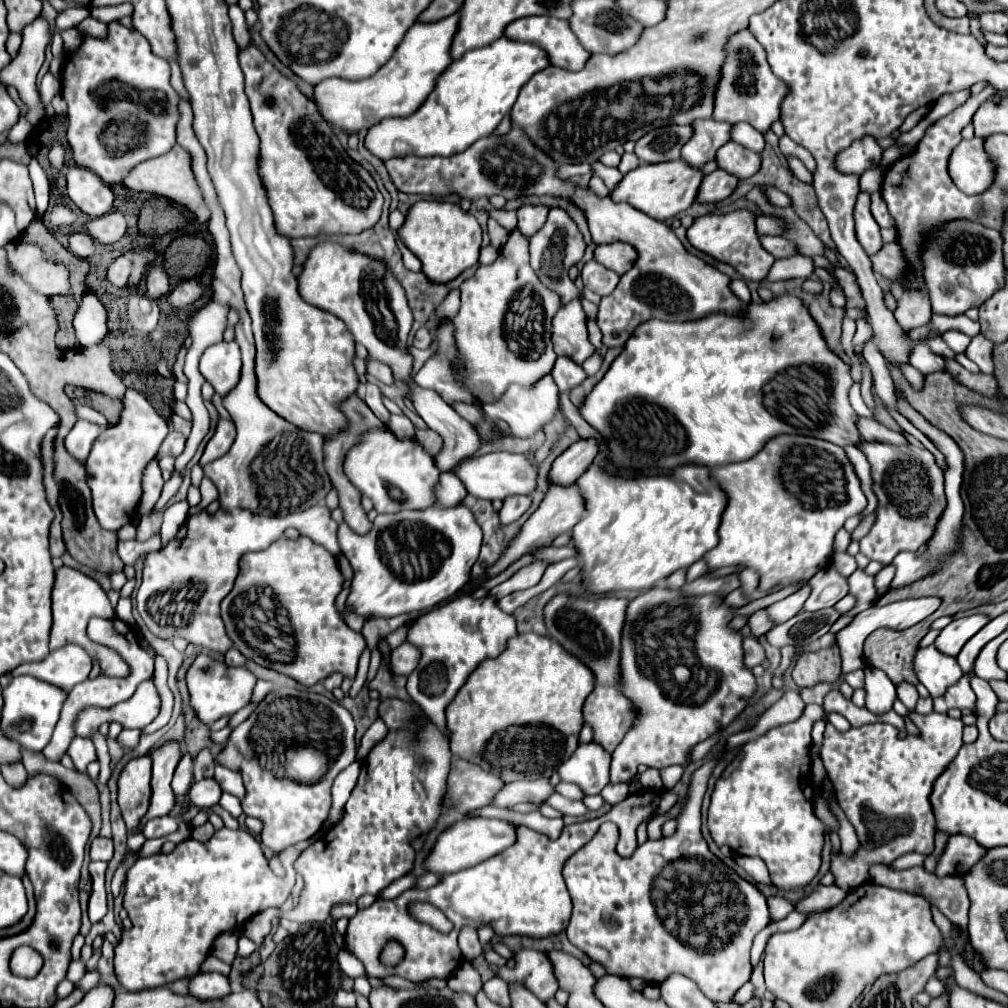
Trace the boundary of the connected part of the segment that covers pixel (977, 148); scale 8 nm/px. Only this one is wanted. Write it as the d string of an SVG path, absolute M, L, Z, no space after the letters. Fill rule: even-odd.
M982 138L962 140L950 154L948 172L964 194L980 194L994 180L994 168L982 148Z

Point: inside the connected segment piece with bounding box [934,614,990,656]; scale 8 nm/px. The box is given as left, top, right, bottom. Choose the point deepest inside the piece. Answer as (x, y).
(960, 630)

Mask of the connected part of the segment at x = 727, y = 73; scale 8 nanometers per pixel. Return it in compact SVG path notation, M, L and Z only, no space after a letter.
M742 30L742 34L736 34L730 40L730 50L726 58L726 66L722 70L722 82L718 86L718 98L714 104L714 120L718 122L748 122L762 134L770 130L770 126L780 120L780 106L784 98L790 94L790 88L784 80L774 76L766 62L766 54L762 46L756 42L756 38Z

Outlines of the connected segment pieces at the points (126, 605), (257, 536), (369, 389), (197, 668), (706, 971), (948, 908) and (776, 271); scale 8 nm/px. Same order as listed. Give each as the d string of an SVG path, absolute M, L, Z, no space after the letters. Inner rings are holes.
M120 598L118 606L116 606L116 618L120 618L122 622L134 626L134 616L132 616L132 600L130 598Z
M312 506L310 510L288 516L262 516L250 510L226 512L222 508L218 508L216 514L210 514L204 508L188 516L186 522L178 528L176 536L158 552L148 552L144 560L142 584L136 594L136 606L150 632L154 632L160 638L182 636L190 644L198 644L212 652L226 654L232 648L232 642L224 630L224 622L220 616L220 602L234 588L234 580L238 576L238 560L246 552L268 548L290 526L300 530L302 536L308 536L314 542L326 546L326 550L330 550L332 554L340 552L336 540L338 524L330 518L330 510L326 506ZM182 582L202 582L202 586L206 586L206 594L202 594L202 598L198 600L198 610L194 610L194 622L190 622L186 630L166 630L166 626L158 626L150 618L150 614L146 614L146 598L150 598L150 594L158 594L158 590L168 590L170 586L182 586Z
M372 382L366 384L366 398L364 398L364 402L366 402L366 406L368 406L384 424L388 422L390 412L384 408L384 404L382 404L382 392L380 392L380 388L378 388L376 384L372 384Z
M200 654L194 664L188 670L186 676L188 690L190 690L190 702L196 710L198 718L204 724L212 724L222 716L232 716L252 700L252 692L256 686L256 676L246 668L230 668L224 662L216 662L206 654Z
M718 754L718 756L712 756L706 764L702 764L694 774L692 774L692 780L690 780L690 786L688 786L688 794L686 794L686 802L680 810L680 814L676 816L676 832L672 836L666 836L666 838L660 838L660 840L648 840L644 842L642 846L636 848L636 852L630 856L630 858L622 858L616 854L612 841L617 841L619 837L618 828L614 823L605 822L600 826L600 830L596 832L596 836L586 844L582 846L574 858L570 858L566 864L564 864L564 880L566 880L566 886L568 886L568 892L572 896L572 902L574 902L574 912L572 912L572 920L570 920L570 926L566 928L566 934L568 934L568 940L578 946L582 952L586 952L592 960L604 964L604 968L608 970L608 974L616 974L616 976L622 976L622 978L642 978L646 984L662 984L668 976L672 974L684 974L686 978L694 980L698 984L698 988L712 1000L712 1002L732 1002L734 994L750 980L750 974L752 974L752 966L750 966L750 946L752 946L752 940L754 936L766 926L770 924L770 916L768 916L768 906L766 906L766 898L764 894L750 882L742 880L732 868L728 868L722 860L718 860L710 850L708 850L708 844L706 840L702 838L702 832L700 832L700 804L702 804L702 798L704 798L704 792L708 788L708 778L712 774L712 770L716 768L716 764L722 760L724 754Z
M872 864L870 866L870 880L878 886L886 886L886 888L894 888L894 890L908 890L908 892L916 892L916 894L922 894L930 906L938 908L952 924L960 926L960 928L966 928L968 924L968 894L966 894L966 888L962 886L962 880L958 876L946 876L946 878L940 878L932 872L928 872L924 866L914 866L914 868L906 868L906 870L896 870L892 868L890 864Z
M796 255L791 258L776 259L765 280L774 282L790 278L808 278L813 269L814 263L809 257Z

